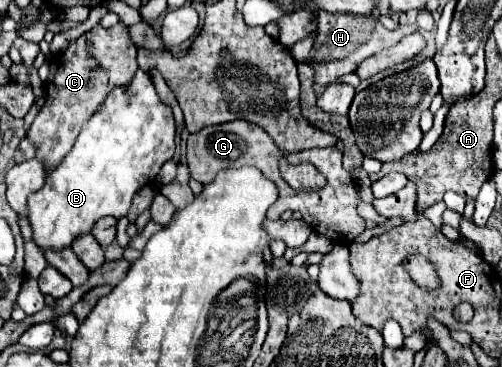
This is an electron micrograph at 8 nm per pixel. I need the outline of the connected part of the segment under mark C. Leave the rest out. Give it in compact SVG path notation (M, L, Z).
M117 23L109 29L95 25L91 31L71 41L63 53L51 57L47 101L27 133L27 139L35 145L35 157L45 165L45 173L51 173L71 151L83 123L97 111L109 91L133 77L137 71L135 55L137 47L129 37L129 27Z

